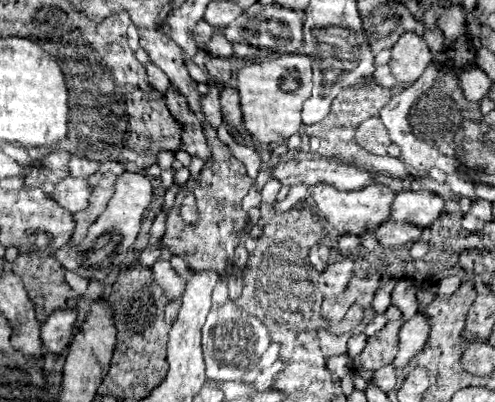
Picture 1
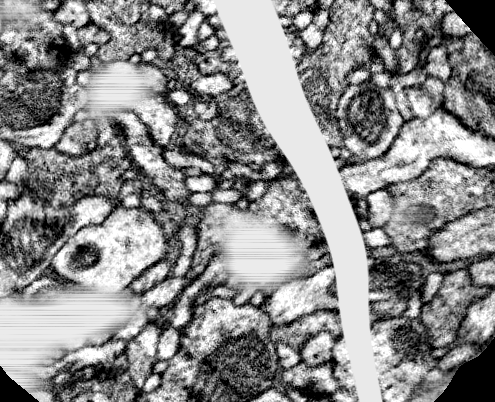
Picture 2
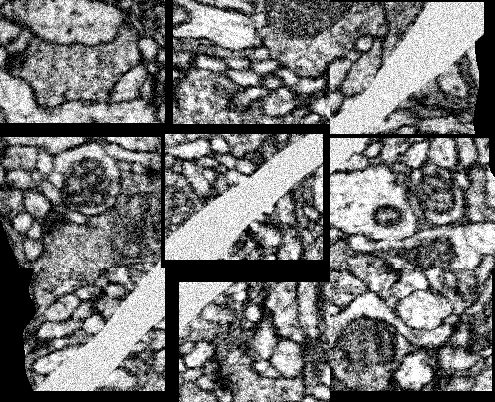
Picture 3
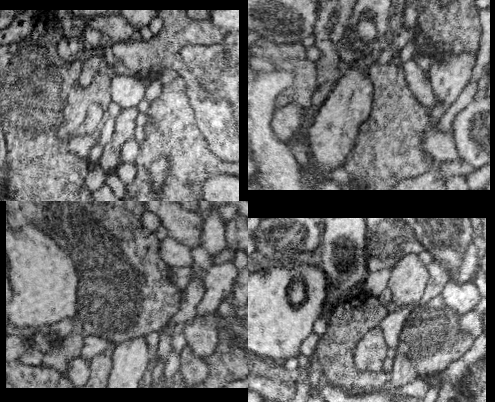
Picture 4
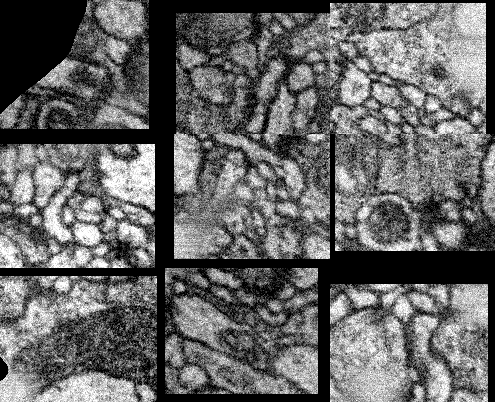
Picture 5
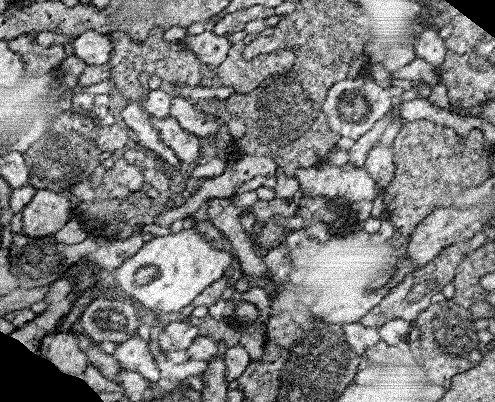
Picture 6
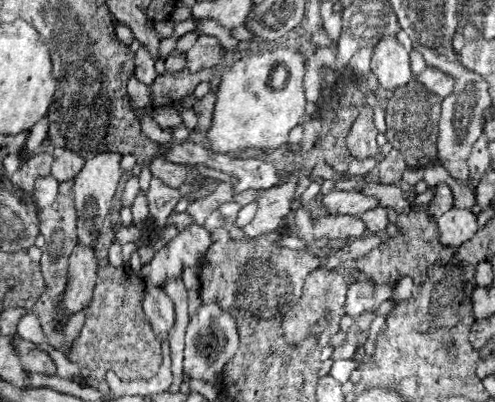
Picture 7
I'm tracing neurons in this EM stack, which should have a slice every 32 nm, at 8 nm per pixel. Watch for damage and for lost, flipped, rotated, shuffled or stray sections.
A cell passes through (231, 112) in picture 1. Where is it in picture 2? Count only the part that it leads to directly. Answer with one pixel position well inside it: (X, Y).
(151, 276)

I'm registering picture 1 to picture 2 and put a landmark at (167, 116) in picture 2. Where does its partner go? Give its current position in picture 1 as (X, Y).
(338, 217)

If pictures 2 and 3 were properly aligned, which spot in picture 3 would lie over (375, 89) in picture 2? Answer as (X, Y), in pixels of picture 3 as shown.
(67, 199)

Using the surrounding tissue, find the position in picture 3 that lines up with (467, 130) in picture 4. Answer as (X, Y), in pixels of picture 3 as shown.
(81, 159)

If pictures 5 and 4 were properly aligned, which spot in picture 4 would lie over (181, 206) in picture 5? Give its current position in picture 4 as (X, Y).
(233, 309)

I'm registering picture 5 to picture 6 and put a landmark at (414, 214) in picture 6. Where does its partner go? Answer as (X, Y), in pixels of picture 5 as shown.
(305, 337)

